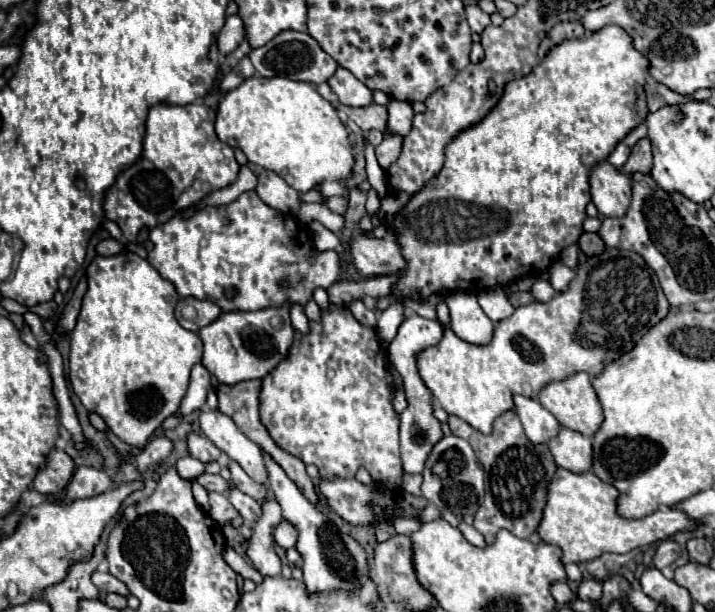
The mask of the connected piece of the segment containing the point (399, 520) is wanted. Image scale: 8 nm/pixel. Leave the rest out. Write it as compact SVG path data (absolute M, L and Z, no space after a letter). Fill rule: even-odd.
M392 517L392 523L396 527L396 533L404 533L404 535L410 535L420 527L418 517Z

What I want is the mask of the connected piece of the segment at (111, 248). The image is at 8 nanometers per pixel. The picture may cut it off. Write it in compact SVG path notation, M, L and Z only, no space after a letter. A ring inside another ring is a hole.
M104 239L96 245L96 251L98 251L98 255L116 255L116 253L124 251L124 247L116 239Z

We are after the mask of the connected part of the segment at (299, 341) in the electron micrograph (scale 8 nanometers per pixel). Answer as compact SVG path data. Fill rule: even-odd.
M330 303L328 311L322 311L320 321L310 321L310 331L294 331L294 343L288 357L262 379L260 391L260 421L268 429L270 437L294 457L300 457L306 465L314 463L320 477L334 481L336 477L352 479L360 467L368 469L374 481L384 481L388 489L396 489L402 483L400 461L400 415L392 407L396 383L388 365L388 357L374 327L360 325L348 307Z

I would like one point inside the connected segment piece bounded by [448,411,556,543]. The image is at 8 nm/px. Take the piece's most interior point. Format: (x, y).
(517, 472)

